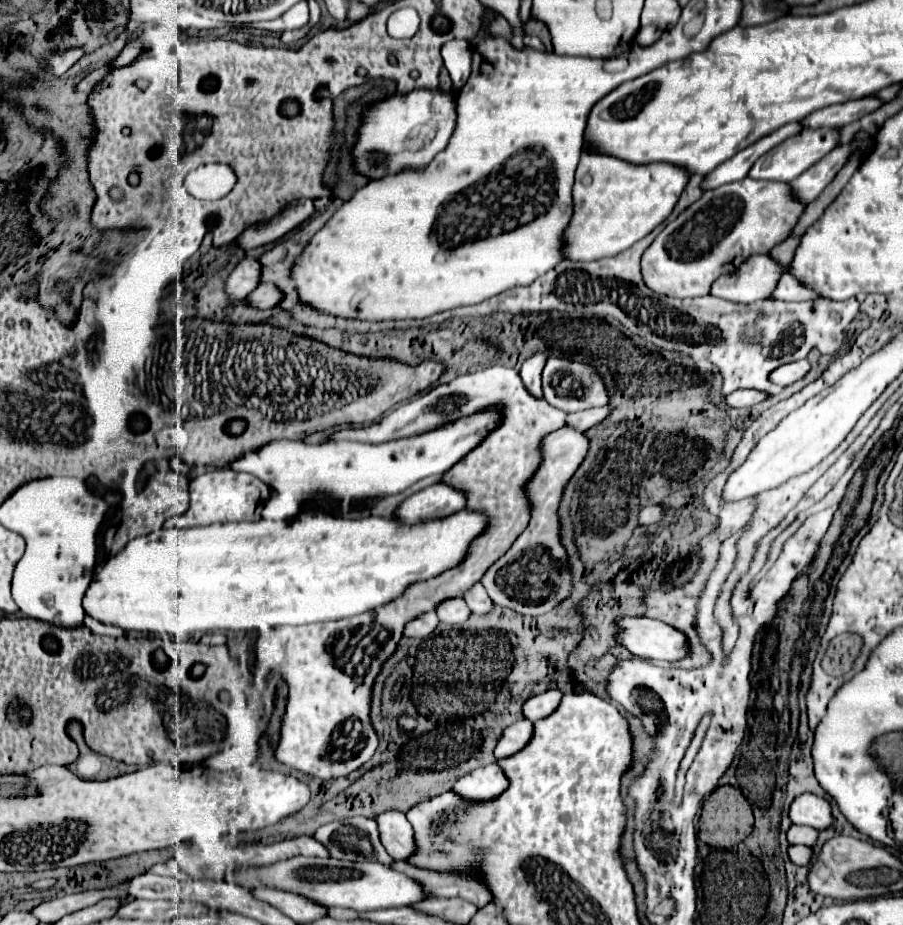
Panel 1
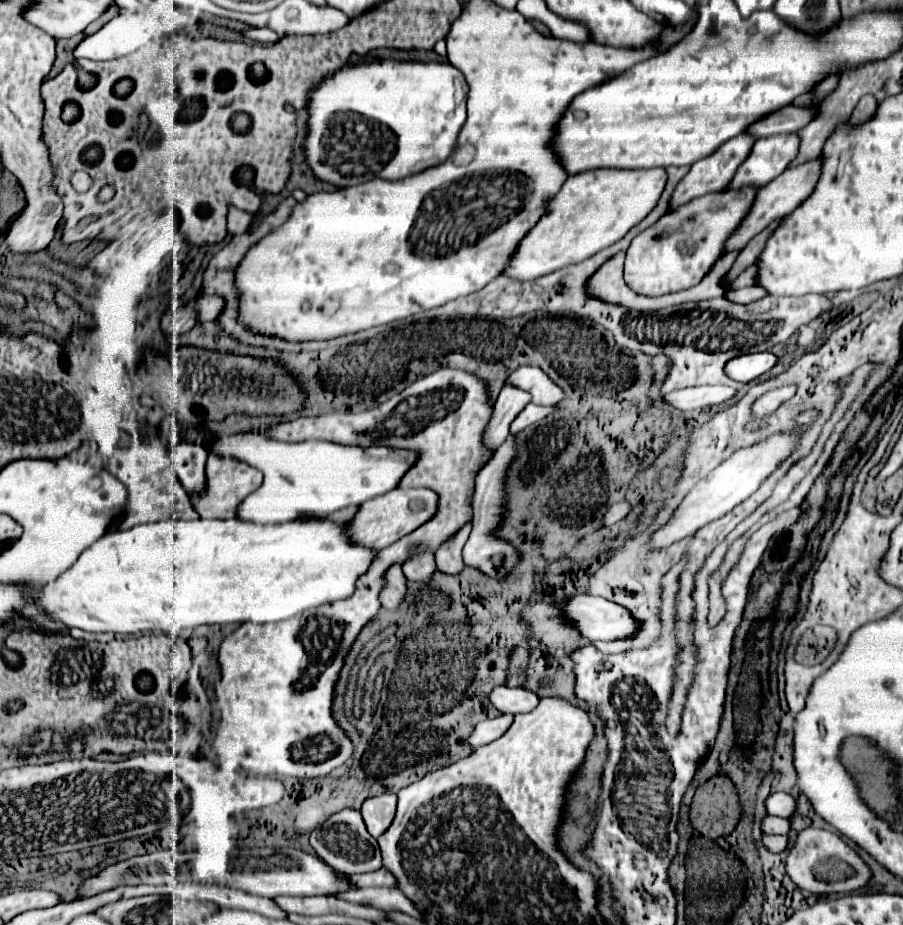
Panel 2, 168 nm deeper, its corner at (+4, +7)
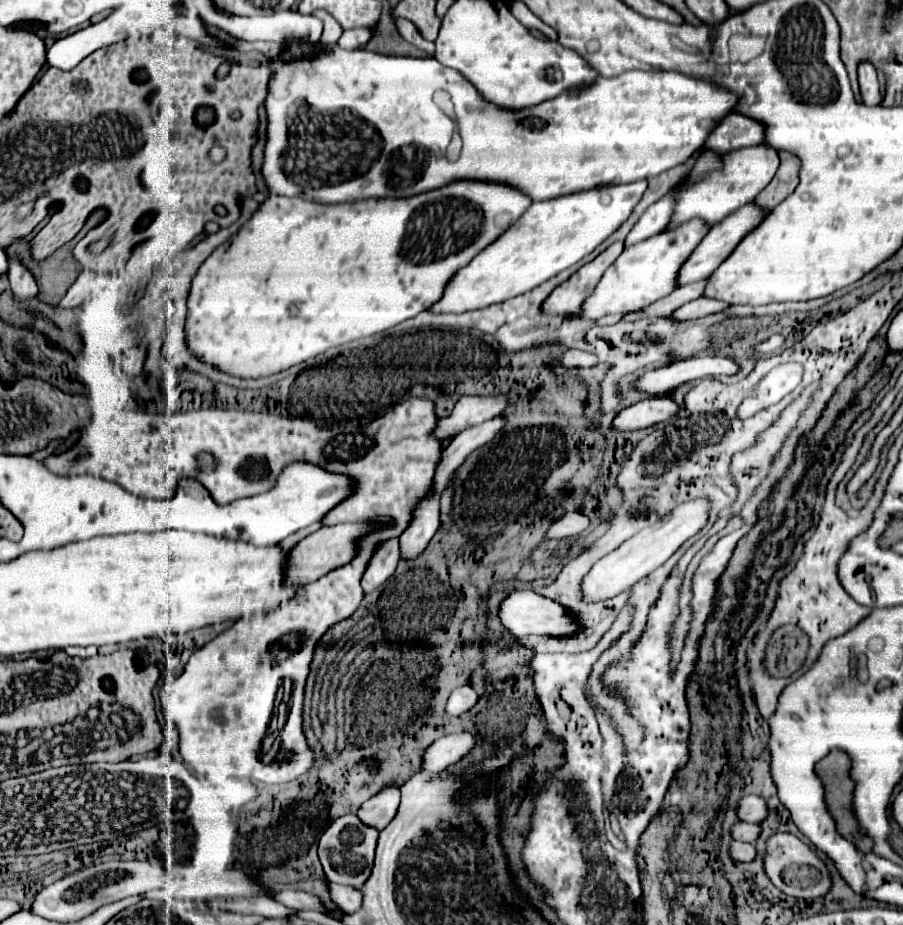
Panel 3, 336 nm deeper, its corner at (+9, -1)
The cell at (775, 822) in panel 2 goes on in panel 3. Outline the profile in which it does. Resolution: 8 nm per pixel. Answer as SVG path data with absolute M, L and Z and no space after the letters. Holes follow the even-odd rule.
M738 822L732 826L732 836L734 840L740 842L756 842L760 838L760 824L748 824L748 822Z

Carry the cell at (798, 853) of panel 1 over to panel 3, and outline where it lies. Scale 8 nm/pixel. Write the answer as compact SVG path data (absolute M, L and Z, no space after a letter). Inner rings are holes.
M732 842L730 854L732 854L734 860L752 862L756 858L756 846L754 844L746 844L746 842Z

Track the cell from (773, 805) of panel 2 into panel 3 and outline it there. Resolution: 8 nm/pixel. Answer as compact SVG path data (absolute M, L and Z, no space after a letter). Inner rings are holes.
M744 796L740 800L740 808L738 808L738 818L744 822L752 822L752 824L762 824L768 816L768 806L760 796Z

